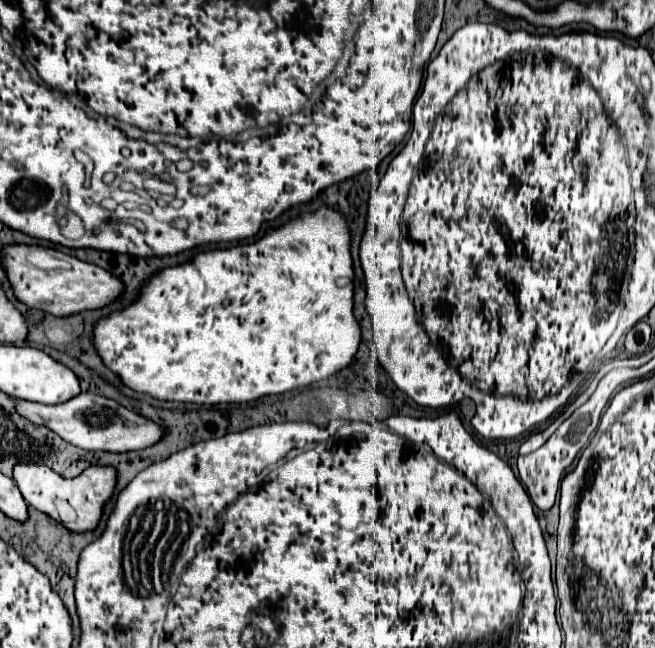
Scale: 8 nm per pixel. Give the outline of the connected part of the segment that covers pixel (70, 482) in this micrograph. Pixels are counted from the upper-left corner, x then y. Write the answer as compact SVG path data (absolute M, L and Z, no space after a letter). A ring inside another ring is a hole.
M16 463L14 483L18 485L22 497L34 509L50 515L70 531L90 531L98 525L102 515L102 505L114 491L116 471L112 467L88 467L80 477L64 479L46 465L34 463Z

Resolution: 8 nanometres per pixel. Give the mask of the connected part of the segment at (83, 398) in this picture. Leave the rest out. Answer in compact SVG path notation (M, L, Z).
M80 393L60 405L42 405L42 403L14 399L14 407L16 407L16 413L22 415L24 419L30 419L36 425L48 427L50 431L60 435L64 441L86 451L126 453L126 451L146 449L152 443L156 443L164 433L162 427L158 427L156 423L124 409L112 399L106 399L102 395L92 395L92 393Z

